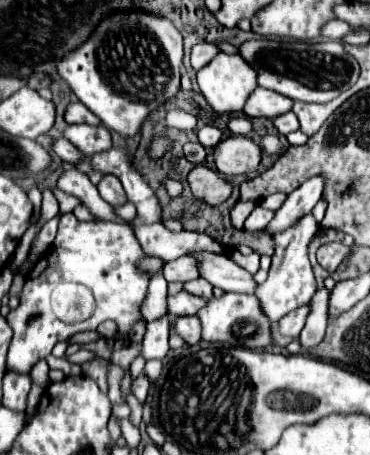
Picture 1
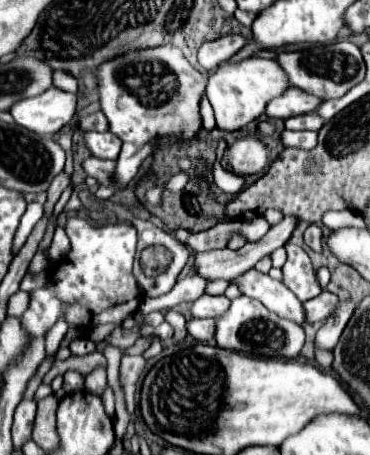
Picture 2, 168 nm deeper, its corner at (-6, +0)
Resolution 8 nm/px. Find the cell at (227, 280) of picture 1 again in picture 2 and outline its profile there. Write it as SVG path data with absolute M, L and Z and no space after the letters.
M248 270L246 274L232 280L240 288L244 296L260 300L268 310L276 312L282 318L288 318L296 324L304 322L304 310L300 300L278 280L272 280L268 274L254 270Z

